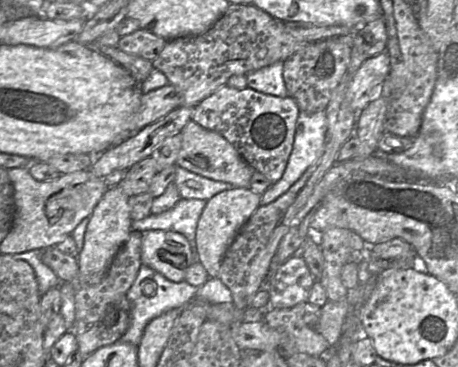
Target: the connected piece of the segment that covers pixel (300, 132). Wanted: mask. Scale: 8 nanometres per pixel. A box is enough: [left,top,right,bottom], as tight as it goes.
[260,111,327,205]

